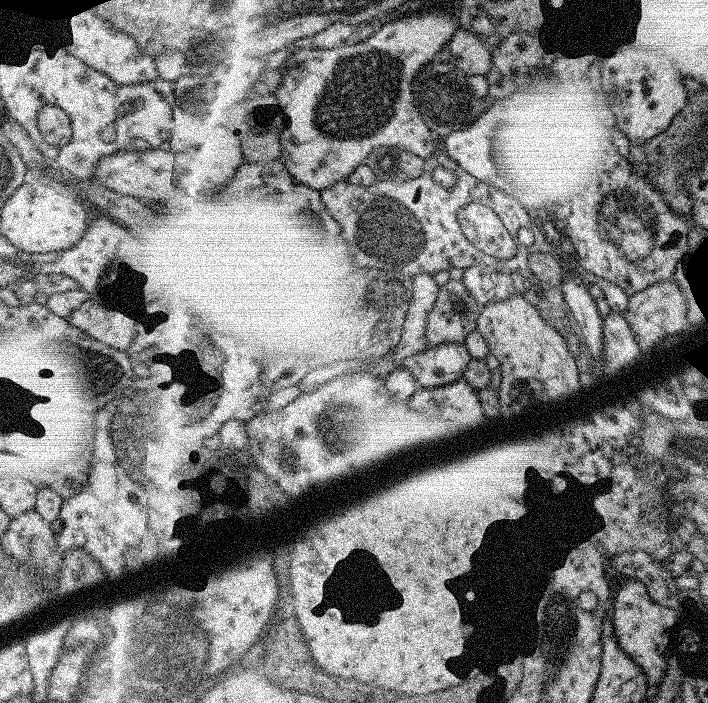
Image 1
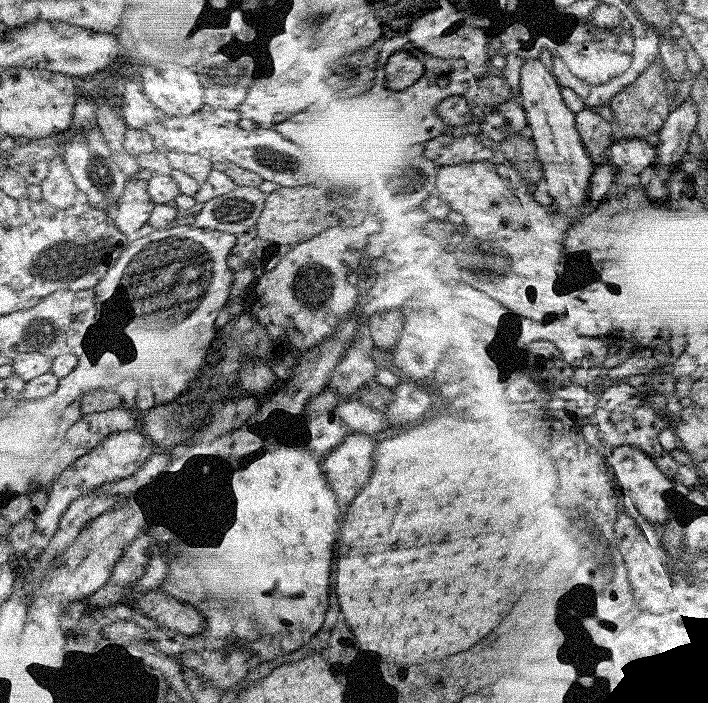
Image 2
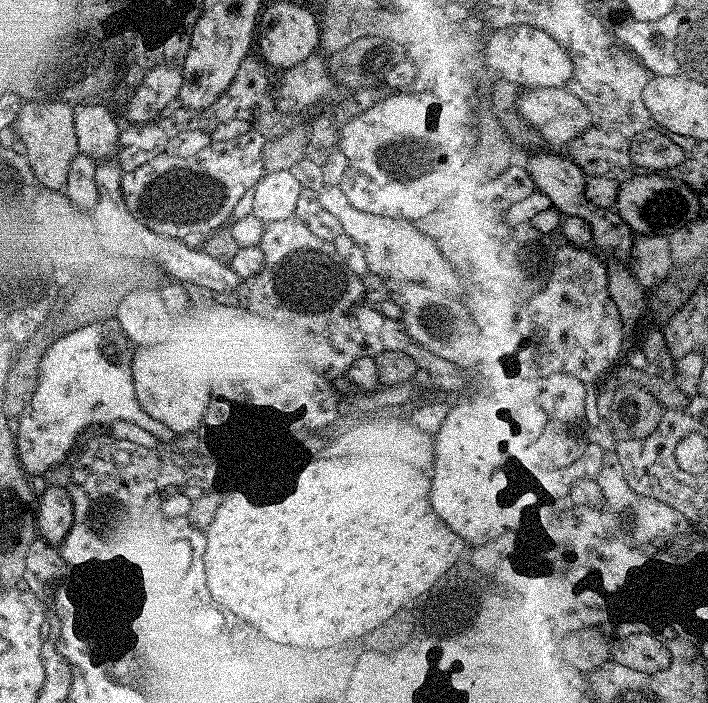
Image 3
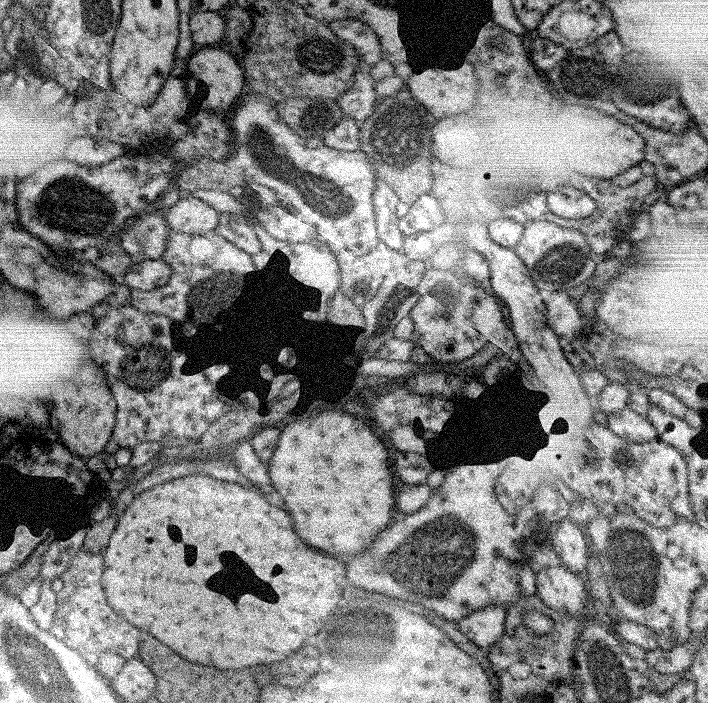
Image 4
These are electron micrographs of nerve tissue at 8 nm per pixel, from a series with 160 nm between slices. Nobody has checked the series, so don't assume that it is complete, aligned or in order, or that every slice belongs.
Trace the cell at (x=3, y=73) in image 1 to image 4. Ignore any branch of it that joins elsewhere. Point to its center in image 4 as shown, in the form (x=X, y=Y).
(x=579, y=22)

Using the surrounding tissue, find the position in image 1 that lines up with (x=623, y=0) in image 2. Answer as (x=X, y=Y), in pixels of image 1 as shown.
(x=662, y=185)

